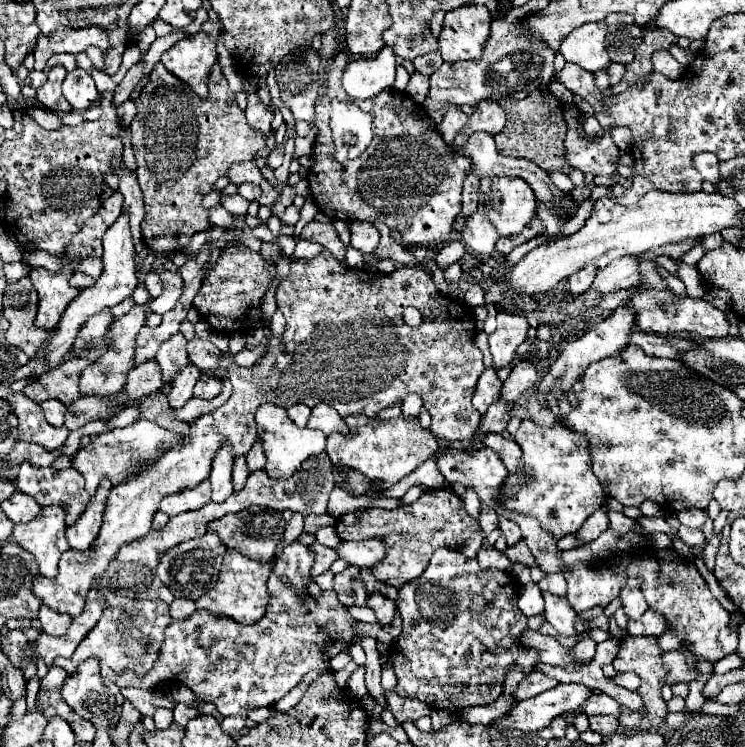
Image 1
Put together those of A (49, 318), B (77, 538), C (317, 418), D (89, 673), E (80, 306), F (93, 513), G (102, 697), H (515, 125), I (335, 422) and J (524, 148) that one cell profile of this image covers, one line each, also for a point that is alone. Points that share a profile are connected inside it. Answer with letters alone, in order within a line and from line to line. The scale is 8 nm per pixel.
A
B F
C I
D G
E
H J

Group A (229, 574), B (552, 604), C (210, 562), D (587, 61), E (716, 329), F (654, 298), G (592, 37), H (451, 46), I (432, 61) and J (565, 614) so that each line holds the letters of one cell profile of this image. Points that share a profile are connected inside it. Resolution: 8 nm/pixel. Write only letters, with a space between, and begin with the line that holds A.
A
B J
C
D G
E F
H
I

